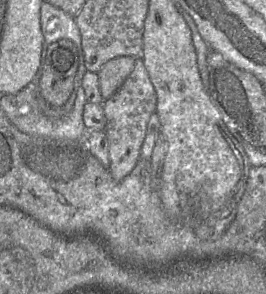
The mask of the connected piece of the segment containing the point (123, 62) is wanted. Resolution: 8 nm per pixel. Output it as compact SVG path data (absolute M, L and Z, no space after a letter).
M120 56L107 61L98 73L99 88L104 100L109 99L134 69L136 58Z

